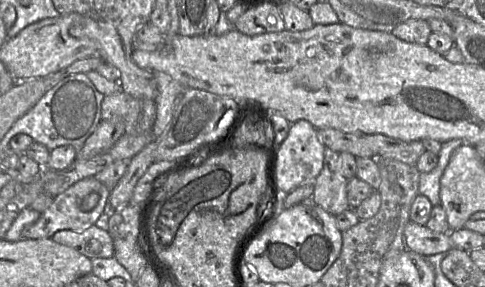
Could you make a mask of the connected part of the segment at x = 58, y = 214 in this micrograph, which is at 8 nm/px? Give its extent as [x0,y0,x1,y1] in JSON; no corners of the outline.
[24,177,111,239]

